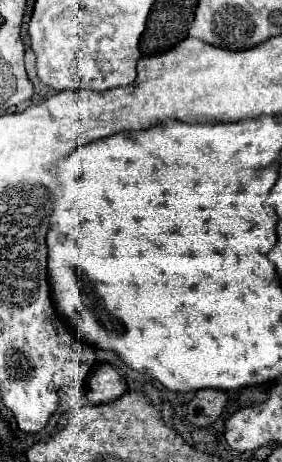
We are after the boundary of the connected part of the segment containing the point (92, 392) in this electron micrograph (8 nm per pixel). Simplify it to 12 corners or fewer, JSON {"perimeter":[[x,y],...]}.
{"perimeter":[[99,364],[87,382],[91,404],[125,394],[127,384],[111,364]]}

